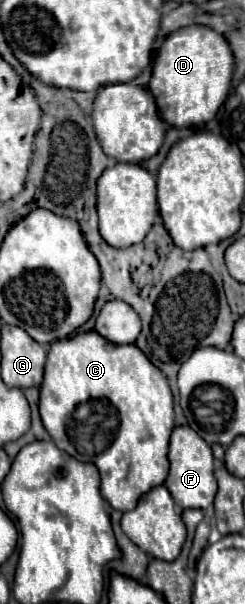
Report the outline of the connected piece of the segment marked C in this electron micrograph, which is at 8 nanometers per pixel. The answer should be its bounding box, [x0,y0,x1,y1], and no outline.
[40,332,174,510]

